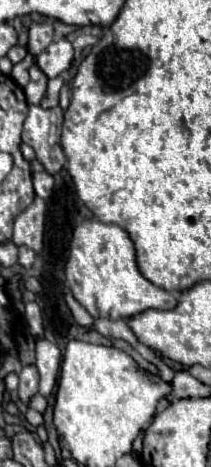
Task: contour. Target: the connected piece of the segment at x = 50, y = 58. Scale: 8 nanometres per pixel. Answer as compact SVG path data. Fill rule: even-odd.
M58 39L52 45L48 45L46 51L42 51L36 59L38 67L48 77L58 77L60 73L68 71L74 61L74 47L68 39Z

